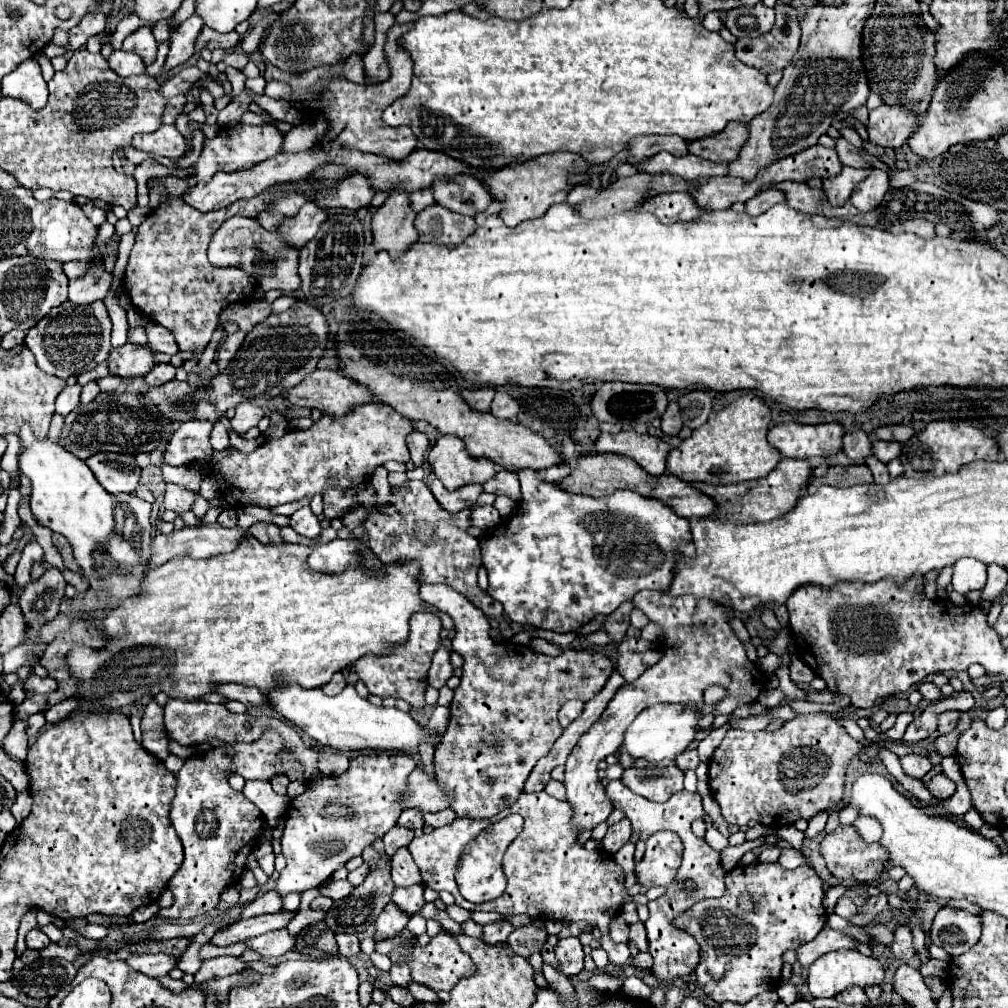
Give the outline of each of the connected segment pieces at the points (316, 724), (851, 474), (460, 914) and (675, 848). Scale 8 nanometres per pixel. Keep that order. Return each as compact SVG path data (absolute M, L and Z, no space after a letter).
M297 684L279 686L267 694L271 706L285 716L289 722L297 724L311 738L319 740L325 746L331 746L339 752L345 750L393 750L415 754L421 742L427 742L437 736L437 732L429 726L421 726L411 718L409 712L399 708L373 706L369 700L361 698L355 692L355 686L347 686L337 696L327 696L319 688L305 690Z
M851 464L851 466L831 466L829 472L823 476L823 478L815 478L807 492L813 494L819 486L823 484L829 484L829 486L837 486L837 488L843 488L843 486L853 486L853 484L869 484L873 482L873 476L869 472L869 468L865 464Z
M451 904L451 906L447 906L447 910L445 910L455 922L467 922L469 918L471 918L471 912L469 910L463 910L463 908L459 908L457 904Z
M657 832L649 838L649 850L645 852L643 860L635 864L635 876L643 886L665 886L675 878L675 872L681 864L681 838L673 832Z

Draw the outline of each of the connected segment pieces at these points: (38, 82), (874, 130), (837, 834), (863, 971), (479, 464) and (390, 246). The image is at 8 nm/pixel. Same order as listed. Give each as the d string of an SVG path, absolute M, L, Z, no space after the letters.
M35 58L25 60L17 70L9 72L1 80L1 96L25 100L33 108L47 104L47 84L41 76L41 66Z
M879 106L869 112L869 140L883 148L899 148L917 130L919 120L905 108Z
M839 826L835 832L827 834L821 842L821 854L827 862L829 872L839 878L839 880L855 880L855 882L871 882L877 880L889 860L885 848L881 848L879 844L867 844L863 842L863 838L857 834L857 830L853 826Z
M837 950L837 952L829 952L821 958L817 958L811 966L809 966L809 976L807 976L807 988L809 994L813 998L831 998L839 992L843 992L849 986L871 986L871 984L881 984L883 982L883 966L879 964L877 958L873 956L865 956L857 950Z
M441 436L429 452L429 464L447 490L457 490L467 484L485 484L497 472L493 462L471 458L463 440L457 436Z
M393 190L385 204L373 214L373 246L399 256L413 242L417 242L415 216L409 204L409 192Z

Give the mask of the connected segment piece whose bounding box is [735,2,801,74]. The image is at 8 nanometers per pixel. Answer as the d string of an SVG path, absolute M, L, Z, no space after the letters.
M777 2L775 14L777 22L769 34L759 38L739 38L735 44L735 58L763 74L771 74L789 66L799 48L801 28L797 24L795 10Z

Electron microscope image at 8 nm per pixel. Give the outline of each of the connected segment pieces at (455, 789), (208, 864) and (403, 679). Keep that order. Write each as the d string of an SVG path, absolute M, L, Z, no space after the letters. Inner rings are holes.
M421 584L419 590L421 598L427 604L451 616L457 630L457 636L453 638L453 650L463 656L463 676L461 684L455 688L455 696L449 706L449 726L441 740L441 746L435 750L435 778L445 794L451 798L449 808L457 814L457 818L489 820L517 800L517 796L523 792L525 778L529 776L537 760L545 756L555 740L561 736L561 730L557 730L559 708L567 700L591 700L605 686L607 678L613 672L613 664L611 658L595 650L565 650L563 654L553 658L511 640L495 642L493 638L489 638L489 622L483 612L475 608L463 594L443 584ZM493 732L501 736L501 752L489 750L485 746L487 734Z
M267 730L253 744L233 744L233 748L233 758L227 758L221 748L215 748L213 752L185 760L183 768L175 774L177 788L171 802L169 818L177 836L183 842L185 860L169 882L169 890L173 892L175 902L171 908L161 908L155 914L157 918L191 922L211 912L219 902L219 894L227 886L237 884L245 870L247 852L251 846L255 846L255 830L265 826L265 818L261 810L255 810L253 802L243 796L243 792L237 792L229 786L227 778L223 776L225 770L241 774L245 780L271 778L275 772L289 772L291 780L301 778L301 768L295 760L291 760L289 756L285 756L283 760L275 758L283 744L281 738L271 730Z
M415 612L411 616L411 632L407 642L397 644L391 648L389 654L385 656L373 656L367 654L359 660L355 660L351 664L351 668L357 672L359 680L367 686L369 694L377 694L381 698L393 696L393 698L403 698L407 700L413 708L423 708L423 692L427 688L427 670L431 664L431 658L435 654L435 650L441 646L441 620L437 618L437 614L429 614L429 612Z

